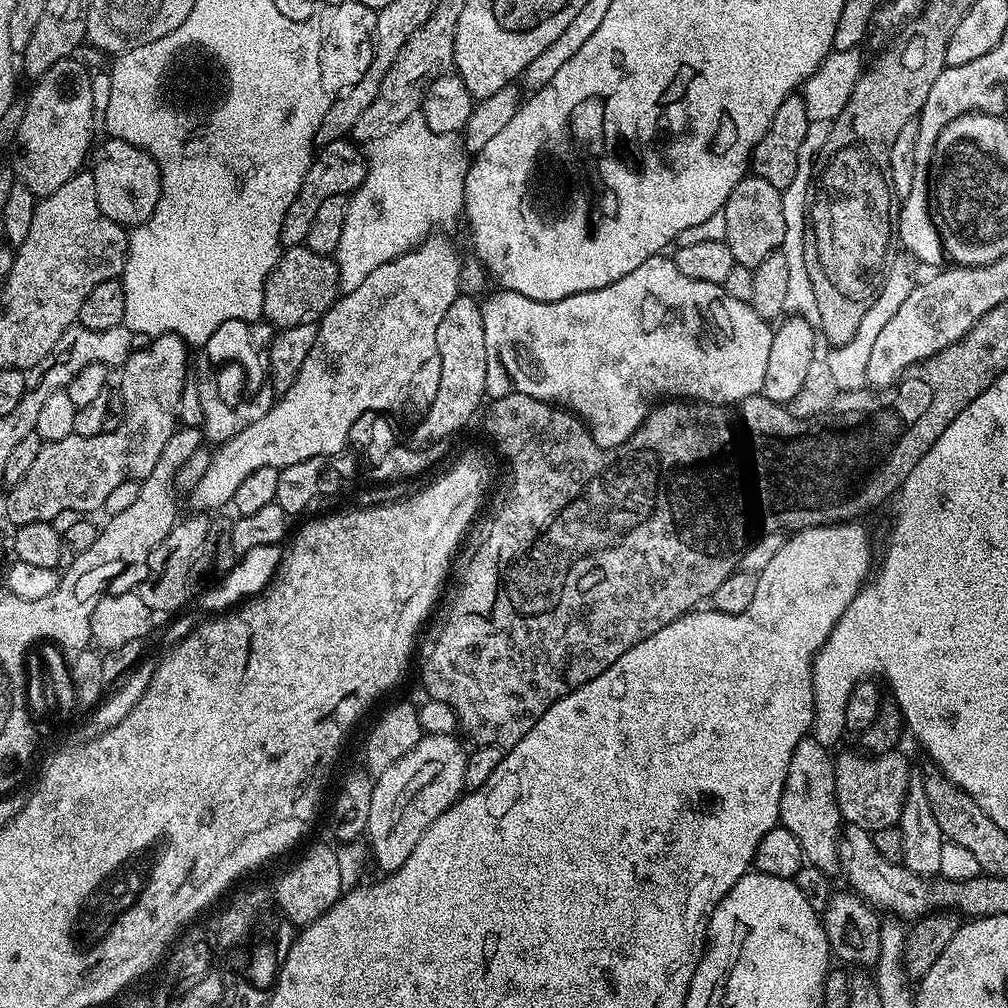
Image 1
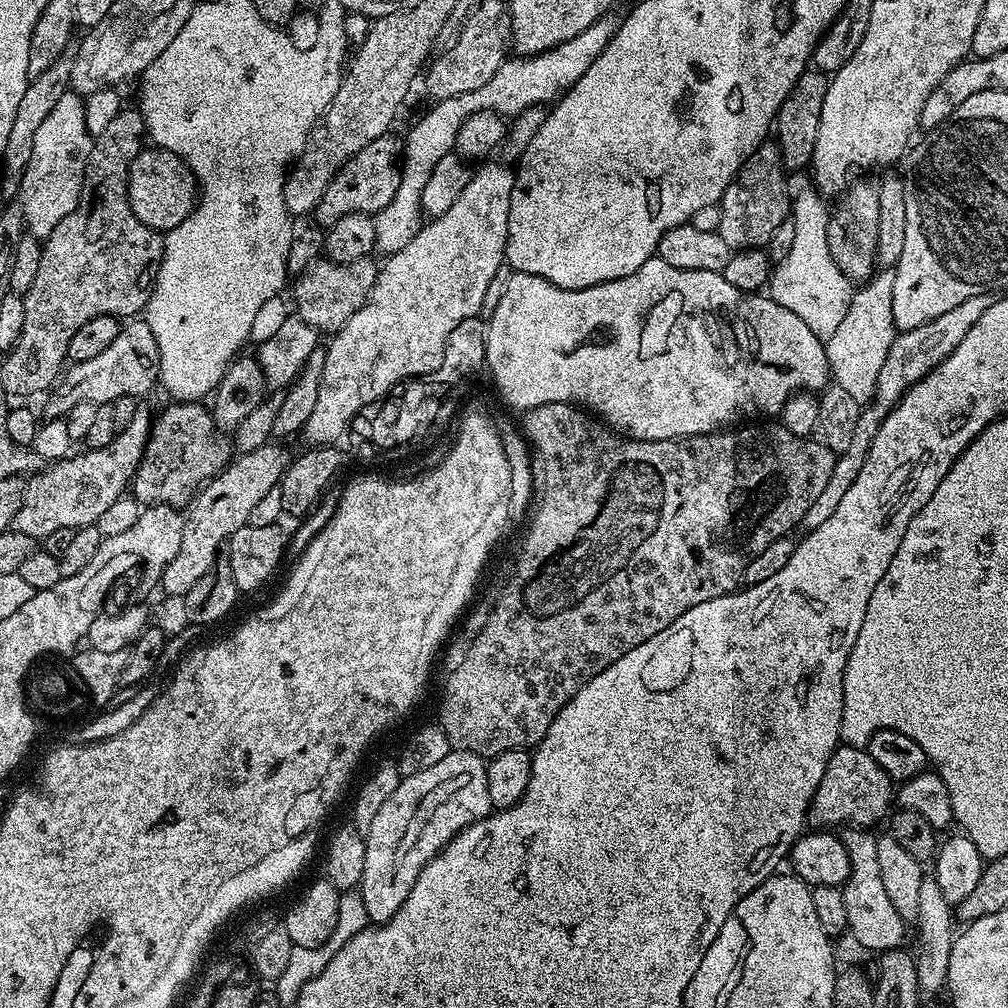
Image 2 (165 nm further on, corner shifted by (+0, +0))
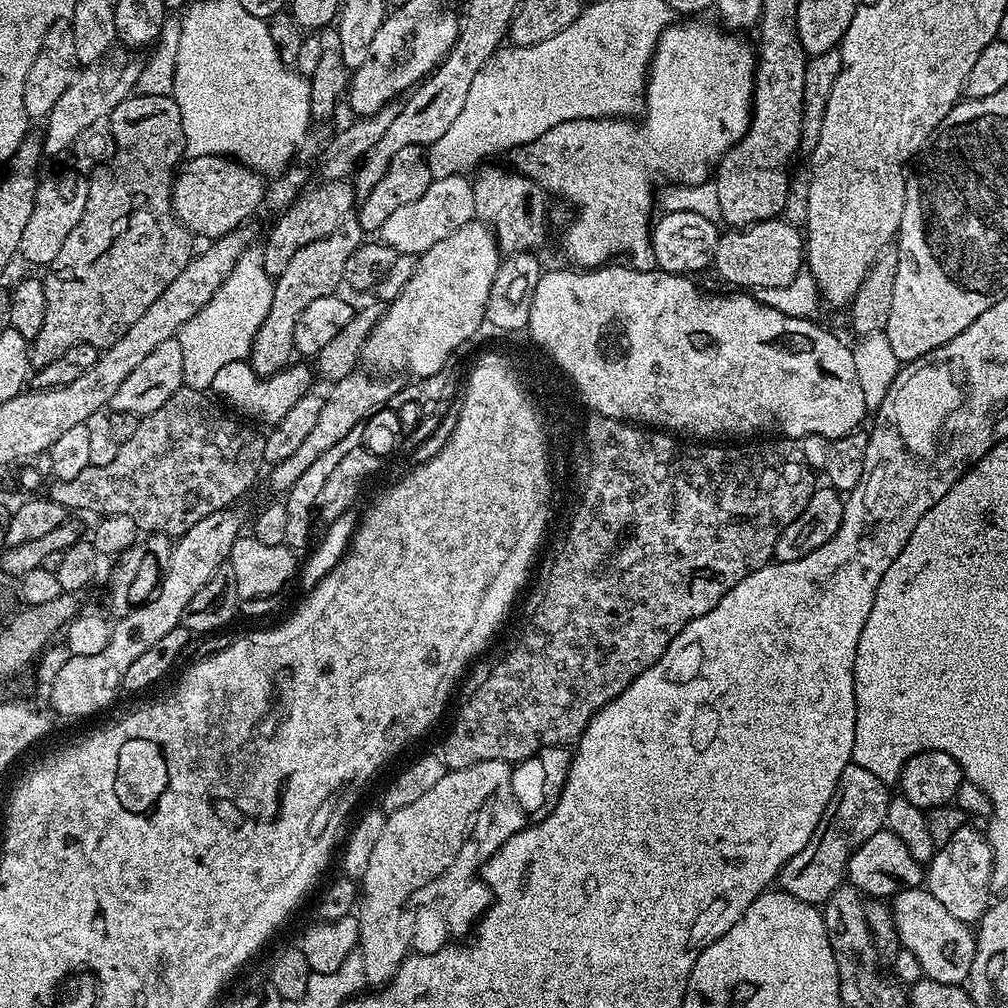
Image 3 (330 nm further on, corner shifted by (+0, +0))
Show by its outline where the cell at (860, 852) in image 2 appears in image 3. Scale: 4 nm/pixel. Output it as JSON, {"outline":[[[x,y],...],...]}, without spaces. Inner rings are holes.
{"outline":[[[921,886],[918,888],[904,888],[902,891],[896,893],[895,896],[891,897],[890,919],[894,929],[894,936],[897,936],[897,938],[900,939],[900,942],[898,942],[899,947],[905,948],[914,954],[914,957],[918,960],[918,964],[921,967],[923,975],[927,977],[927,979],[938,982],[939,984],[958,985],[963,985],[965,981],[967,981],[968,975],[970,974],[970,966],[974,966],[974,954],[976,953],[976,933],[971,927],[969,927],[969,925],[958,922],[958,918],[954,918],[954,914],[949,914],[949,912],[946,911],[946,906],[942,906],[942,902],[938,902],[938,898],[934,898],[934,894],[930,894],[927,887]]]}

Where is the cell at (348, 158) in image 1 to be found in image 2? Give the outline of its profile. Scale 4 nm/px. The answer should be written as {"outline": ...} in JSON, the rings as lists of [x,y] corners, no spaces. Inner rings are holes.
{"outline":[[[395,131],[383,132],[372,142],[366,142],[362,150],[345,160],[336,172],[336,177],[326,186],[326,194],[318,202],[314,213],[315,223],[327,226],[346,218],[346,214],[367,212],[375,214],[390,204],[394,194],[398,194],[400,169],[404,155],[404,140],[395,136]]]}

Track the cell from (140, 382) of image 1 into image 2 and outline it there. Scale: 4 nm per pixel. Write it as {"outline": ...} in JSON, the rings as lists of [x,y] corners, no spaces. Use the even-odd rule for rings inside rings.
{"outline":[[[140,406],[126,430],[117,432],[105,448],[88,448],[77,451],[62,460],[49,463],[35,473],[24,485],[24,497],[18,514],[14,514],[11,531],[43,538],[54,530],[82,528],[95,525],[98,518],[129,491],[134,474],[142,462],[142,454],[152,435],[153,413]]]}

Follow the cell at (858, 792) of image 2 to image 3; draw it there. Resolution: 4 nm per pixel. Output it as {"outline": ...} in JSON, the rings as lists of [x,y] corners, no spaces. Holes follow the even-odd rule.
{"outline":[[[848,764],[838,778],[838,786],[806,846],[784,864],[778,877],[779,891],[807,904],[823,905],[836,888],[845,883],[848,863],[858,846],[887,825],[886,810],[890,799],[889,785],[874,778],[870,770]]]}

